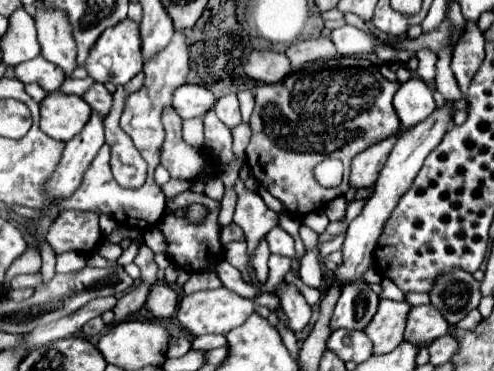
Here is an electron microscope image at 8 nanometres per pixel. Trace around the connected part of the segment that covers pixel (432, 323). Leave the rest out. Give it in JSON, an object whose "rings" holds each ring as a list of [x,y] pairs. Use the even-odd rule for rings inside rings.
{"rings":[[[413,306],[407,314],[405,340],[417,346],[429,346],[435,338],[449,332],[447,320],[435,310],[435,306]]]}

